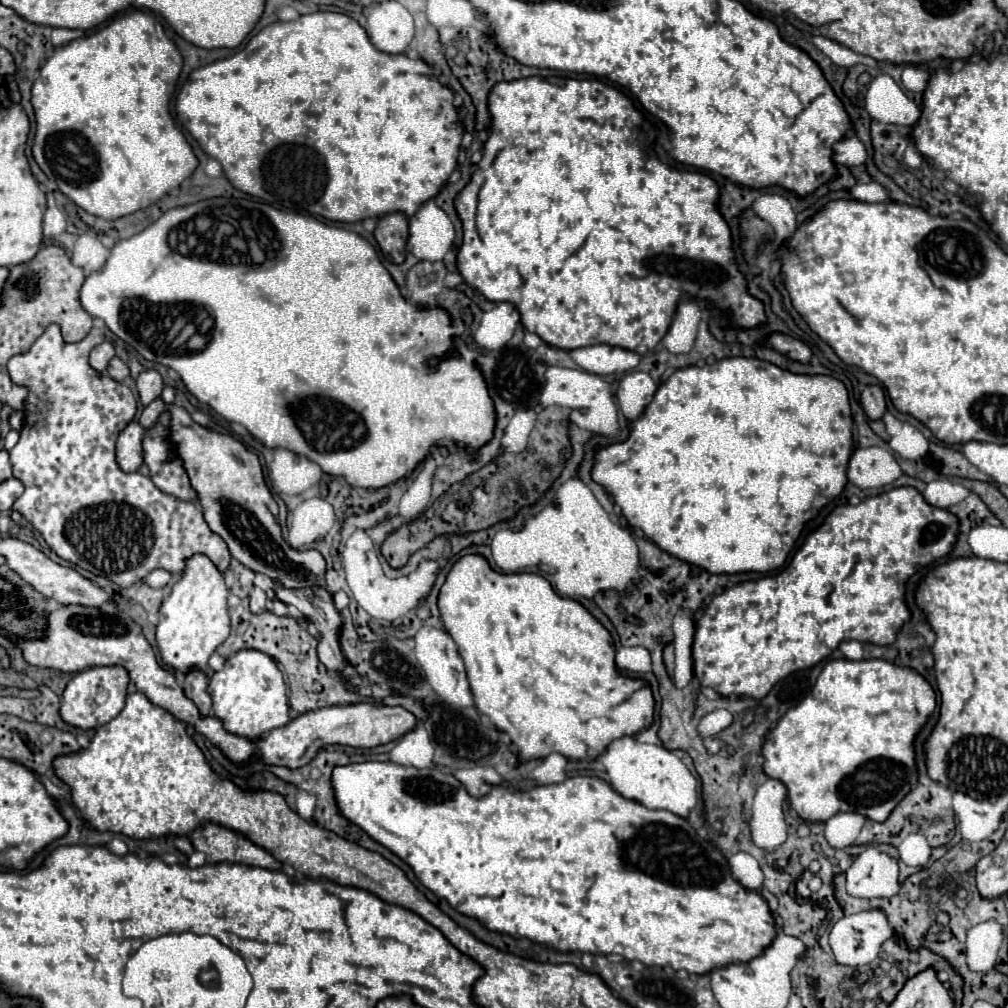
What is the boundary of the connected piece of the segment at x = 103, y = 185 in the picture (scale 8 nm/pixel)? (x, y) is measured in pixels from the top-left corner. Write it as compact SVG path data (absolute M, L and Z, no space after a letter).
M135 10L131 14L115 18L107 28L103 28L91 36L83 36L83 38L69 42L63 48L55 48L55 52L45 60L45 64L41 68L41 76L35 80L33 90L31 90L31 94L33 94L31 102L33 102L35 118L37 118L37 130L35 130L35 142L33 142L35 162L49 176L49 180L53 180L59 186L59 190L65 196L69 196L79 208L83 208L85 212L99 216L103 220L117 220L121 216L149 208L151 204L159 202L163 196L167 196L173 188L179 188L181 182L187 180L199 166L199 160L193 154L185 134L175 126L173 116L169 112L169 100L175 92L175 84L177 84L177 78L183 68L183 58L181 58L177 46L165 34L161 24L158 21L155 23L155 20L156 18L151 16L151 12Z

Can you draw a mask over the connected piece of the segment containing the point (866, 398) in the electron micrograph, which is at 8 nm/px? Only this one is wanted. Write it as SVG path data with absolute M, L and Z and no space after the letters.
M867 386L861 394L861 406L871 420L879 420L887 408L883 388L881 386Z

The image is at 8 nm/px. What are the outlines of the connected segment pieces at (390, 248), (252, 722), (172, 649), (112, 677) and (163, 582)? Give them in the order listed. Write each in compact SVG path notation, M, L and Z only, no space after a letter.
M385 214L375 228L375 240L383 252L383 256L393 262L401 264L407 256L407 238L409 238L409 220L405 214Z
M239 650L235 656L227 658L225 668L213 674L207 690L213 700L213 714L231 734L257 738L289 722L289 698L283 674L275 660L259 650Z
M193 554L185 562L181 578L171 586L169 596L163 600L159 610L157 624L157 646L163 658L163 664L177 668L187 674L191 668L205 670L209 656L221 646L229 636L229 614L227 614L227 596L223 574L205 554Z
M99 666L99 668L89 668L85 672L75 674L61 698L59 714L63 722L81 730L95 730L107 724L123 710L127 684L129 684L129 676L127 676L127 670L121 666Z
M153 570L147 578L145 578L145 584L149 584L151 588L165 588L171 580L171 574L167 570Z

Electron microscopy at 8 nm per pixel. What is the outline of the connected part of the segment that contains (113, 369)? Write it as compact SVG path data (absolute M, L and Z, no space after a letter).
M115 356L115 358L109 362L107 374L109 374L113 380L117 380L117 382L123 382L123 380L129 376L129 368L127 368L127 364L125 364L123 360L119 360L119 358Z

